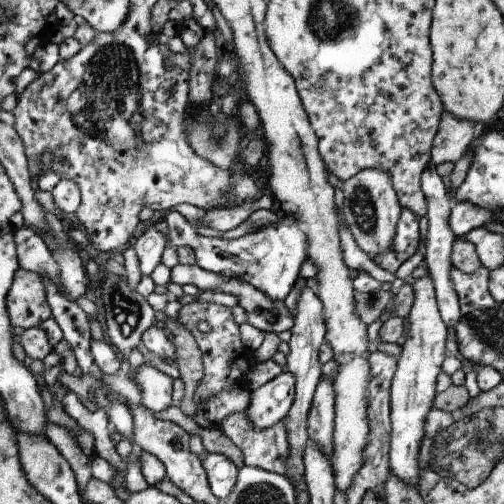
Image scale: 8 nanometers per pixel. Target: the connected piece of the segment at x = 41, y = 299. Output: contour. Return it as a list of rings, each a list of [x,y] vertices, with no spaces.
[[[22,268],[9,296],[9,309],[14,326],[26,330],[42,326],[54,317],[45,278],[36,271]]]

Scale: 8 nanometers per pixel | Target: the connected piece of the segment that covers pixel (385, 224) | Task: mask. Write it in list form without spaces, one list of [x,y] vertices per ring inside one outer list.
[[[364,169],[356,177],[344,181],[344,188],[340,191],[340,208],[342,210],[344,223],[350,229],[356,244],[362,252],[366,252],[369,258],[374,260],[391,249],[393,245],[396,227],[401,217],[403,208],[399,203],[396,191],[394,190],[390,175],[380,169]]]

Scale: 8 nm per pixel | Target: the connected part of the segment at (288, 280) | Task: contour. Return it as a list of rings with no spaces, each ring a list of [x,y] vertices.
[[[178,210],[166,212],[166,221],[172,248],[177,250],[184,246],[192,247],[202,268],[224,273],[229,277],[244,278],[275,301],[285,301],[290,296],[298,282],[300,266],[308,260],[306,235],[299,227],[298,219],[294,217],[280,214],[279,222],[239,239],[203,236],[198,232],[198,226]]]

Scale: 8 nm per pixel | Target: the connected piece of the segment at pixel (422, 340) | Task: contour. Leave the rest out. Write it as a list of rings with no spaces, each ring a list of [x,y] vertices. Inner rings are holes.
[[[430,276],[417,278],[412,285],[414,302],[407,321],[407,335],[401,345],[400,358],[391,382],[391,439],[389,465],[395,475],[417,489],[420,468],[418,453],[424,436],[424,425],[433,406],[437,390],[437,376],[441,373],[443,360],[448,355],[446,349],[447,324],[442,320],[436,295],[435,284]]]

